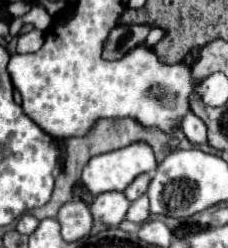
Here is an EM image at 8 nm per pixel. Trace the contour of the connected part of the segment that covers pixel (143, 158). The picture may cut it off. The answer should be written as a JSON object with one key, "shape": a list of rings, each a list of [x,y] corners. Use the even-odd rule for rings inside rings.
{"shape":[[[135,143],[127,149],[91,157],[83,169],[83,183],[91,195],[105,191],[125,191],[137,175],[151,173],[155,169],[157,163],[151,147],[145,143]]]}

